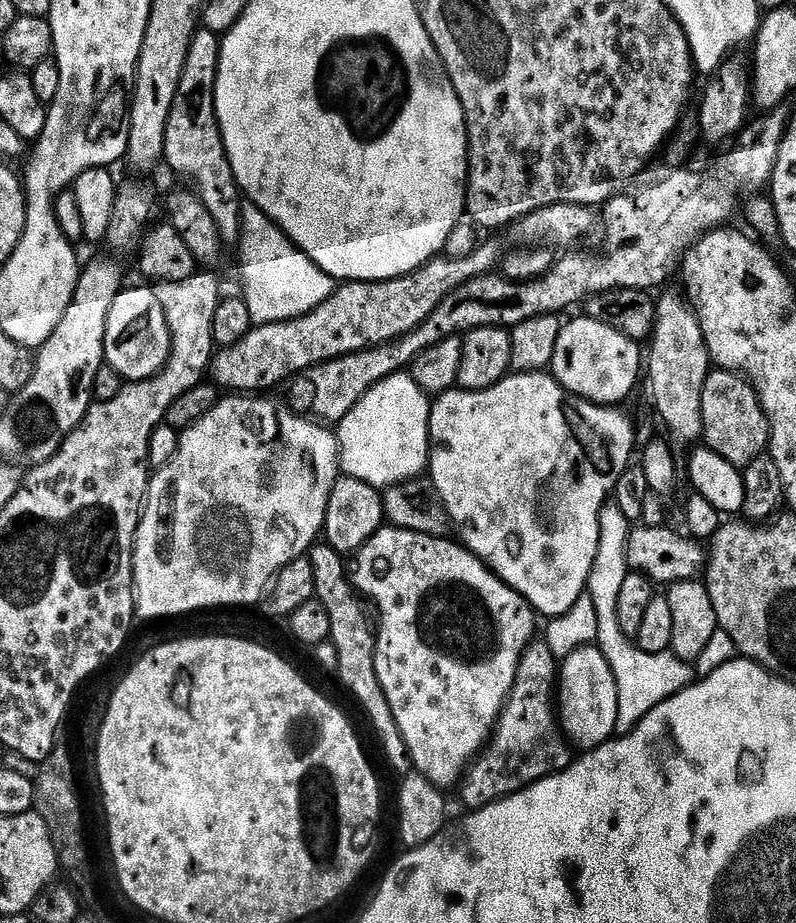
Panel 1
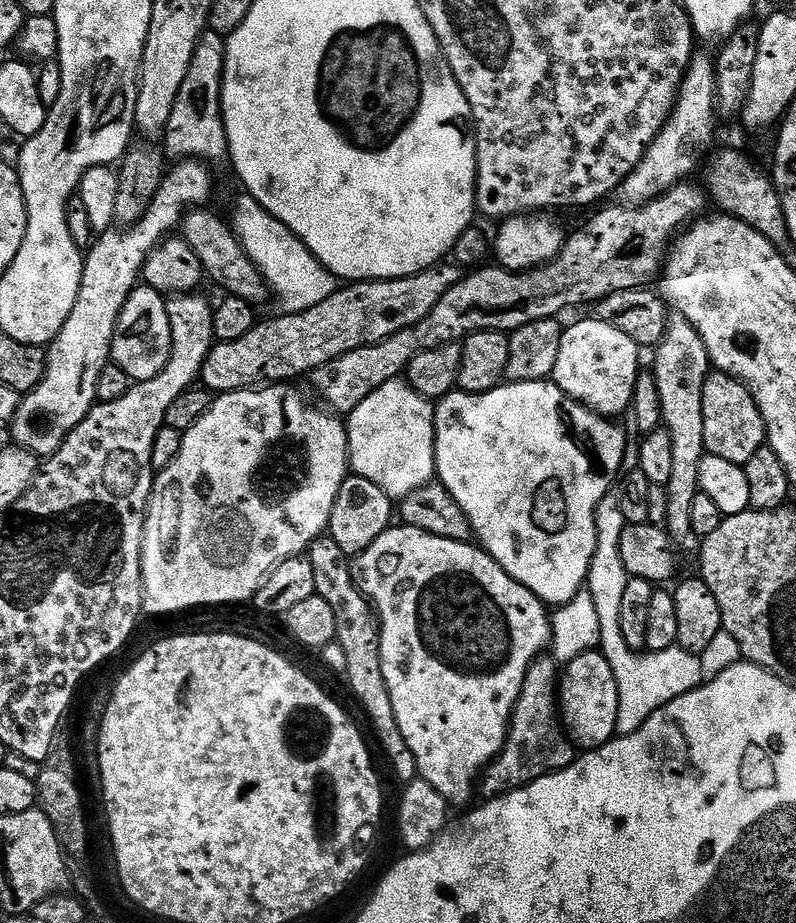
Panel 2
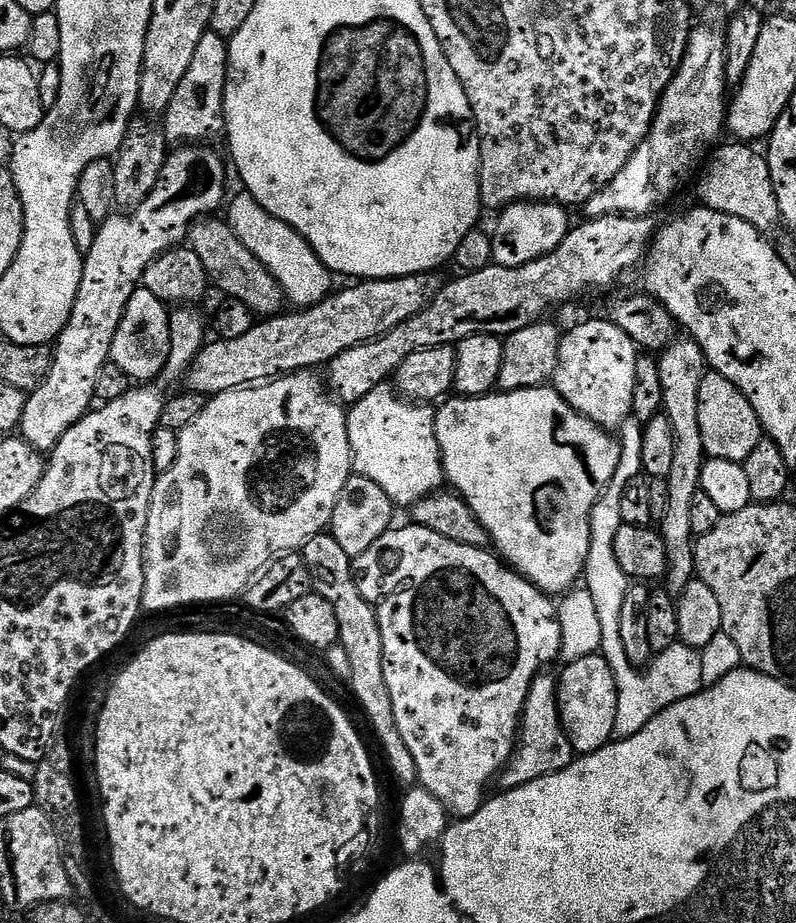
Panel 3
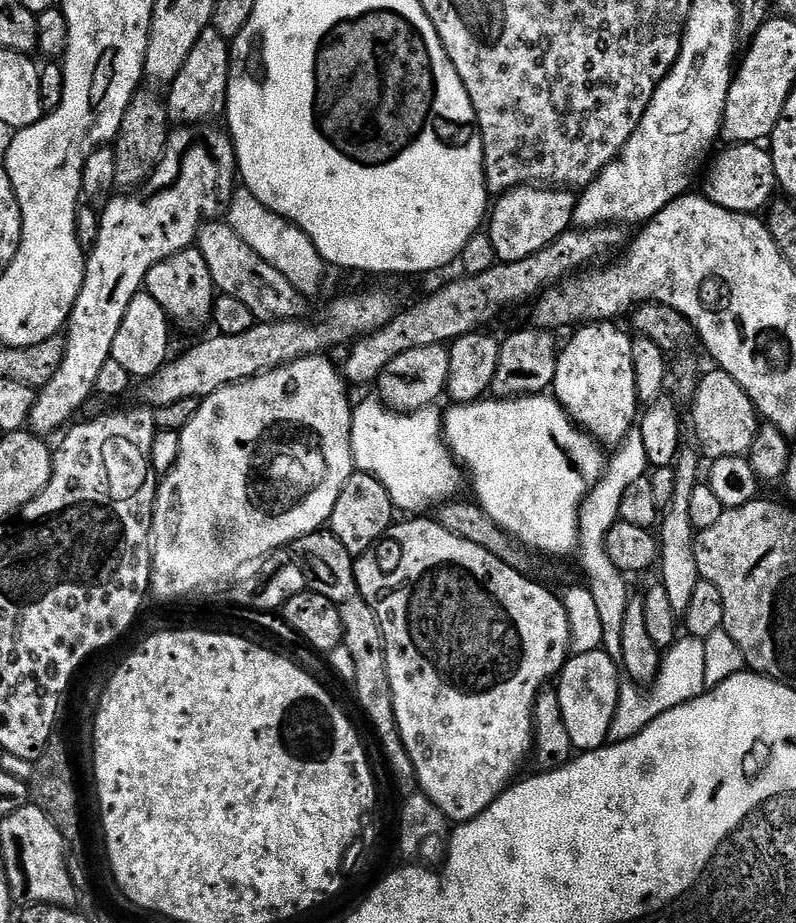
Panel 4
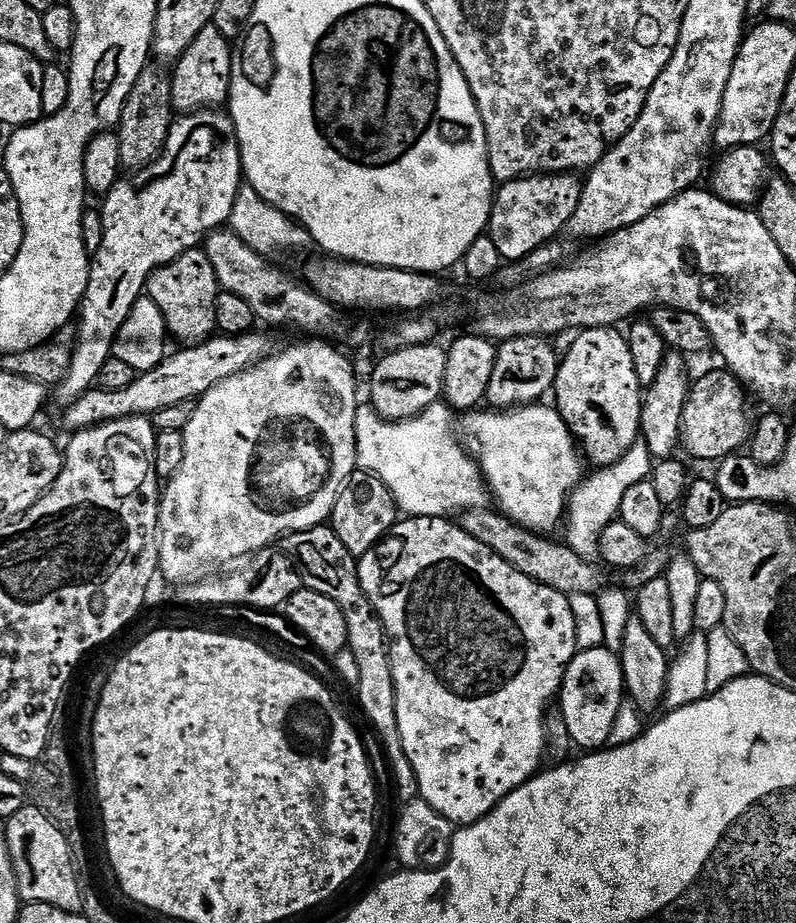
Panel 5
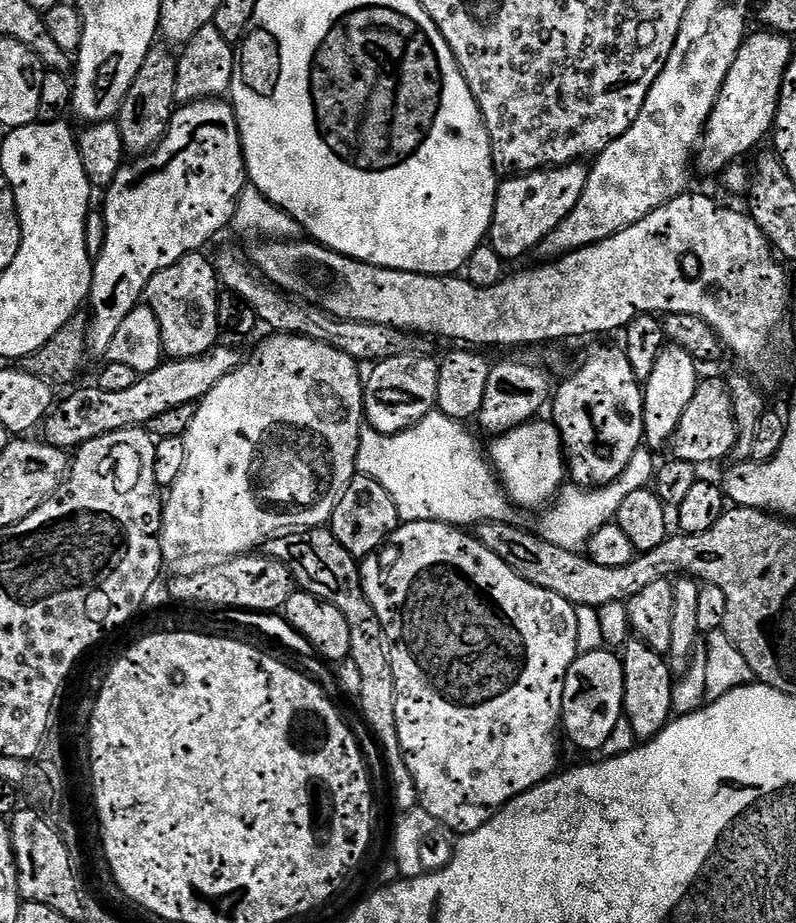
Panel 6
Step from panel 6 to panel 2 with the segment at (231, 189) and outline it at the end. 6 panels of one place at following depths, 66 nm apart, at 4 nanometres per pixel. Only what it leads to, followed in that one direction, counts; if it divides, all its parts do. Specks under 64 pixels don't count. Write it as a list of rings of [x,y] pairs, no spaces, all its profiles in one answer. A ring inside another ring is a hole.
[[[181,159],[173,172],[169,171],[160,181],[158,194],[150,202],[143,220],[116,234],[109,230],[99,237],[92,249],[84,256],[82,282],[72,301],[62,330],[47,345],[48,365],[42,382],[33,392],[21,399],[18,410],[12,416],[11,443],[25,448],[37,458],[47,458],[55,454],[64,439],[84,421],[86,414],[97,403],[96,383],[104,365],[109,363],[112,351],[112,335],[116,329],[116,319],[138,277],[143,273],[144,263],[157,244],[165,239],[171,224],[179,225],[185,212],[193,206],[204,206],[212,192],[212,178],[205,163],[199,160]]]

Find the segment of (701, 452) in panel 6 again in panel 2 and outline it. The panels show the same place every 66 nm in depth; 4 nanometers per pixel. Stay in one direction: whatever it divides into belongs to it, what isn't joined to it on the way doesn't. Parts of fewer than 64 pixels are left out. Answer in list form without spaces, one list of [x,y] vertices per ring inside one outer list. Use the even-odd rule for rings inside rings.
[[[713,371],[706,378],[706,386],[702,386],[702,438],[704,451],[709,456],[726,458],[726,462],[743,466],[758,454],[760,448],[766,444],[766,429],[764,419],[750,394],[750,390],[740,380],[735,380],[724,372]]]

